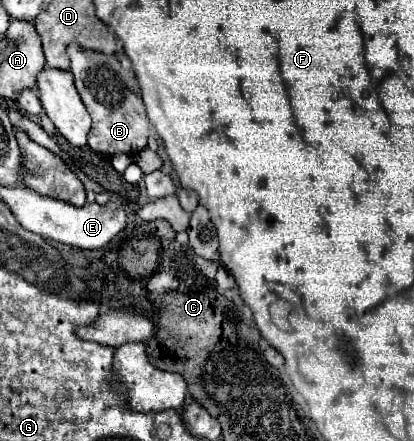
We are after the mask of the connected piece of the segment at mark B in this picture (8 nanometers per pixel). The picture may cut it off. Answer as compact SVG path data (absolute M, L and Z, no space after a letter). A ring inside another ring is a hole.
M78 44L68 46L68 56L72 62L70 72L74 74L74 84L92 116L92 130L88 134L90 148L104 156L114 156L118 152L138 154L140 150L144 150L150 124L134 72L122 68L116 56L104 56L92 50L84 50Z

